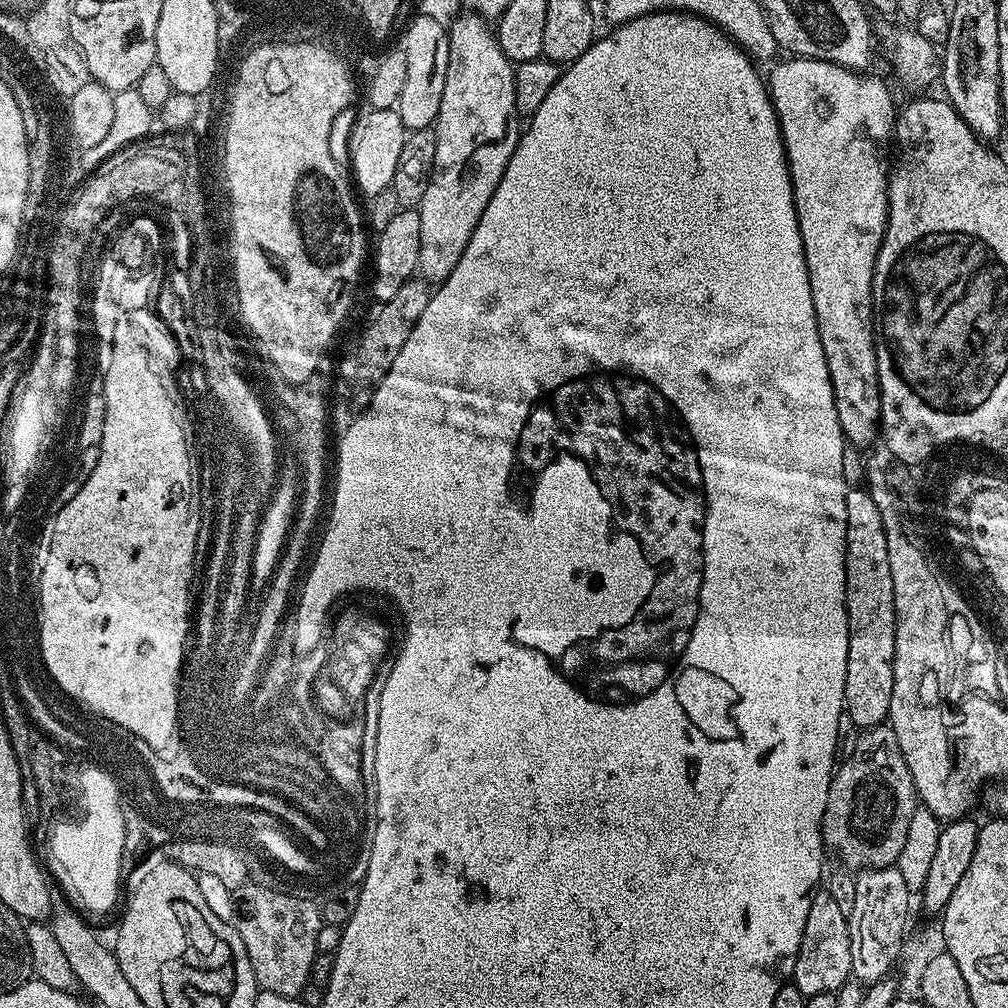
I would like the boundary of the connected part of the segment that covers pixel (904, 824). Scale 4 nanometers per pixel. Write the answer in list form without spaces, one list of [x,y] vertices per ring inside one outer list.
[[[883,723],[876,728],[863,729],[854,746],[854,754],[850,754],[850,758],[840,760],[832,774],[826,798],[824,824],[820,827],[825,849],[853,870],[893,867],[896,859],[902,854],[902,846],[906,843],[906,830],[910,830],[910,818],[914,818],[914,810],[917,807],[916,787],[910,778],[906,758],[898,746],[898,738],[892,727]]]

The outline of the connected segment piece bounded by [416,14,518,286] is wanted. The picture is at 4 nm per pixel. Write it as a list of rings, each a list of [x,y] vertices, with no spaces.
[[[474,14],[470,18],[461,18],[460,24],[454,24],[452,42],[448,46],[446,90],[442,90],[442,106],[438,106],[434,125],[434,166],[430,182],[426,186],[426,194],[422,194],[418,209],[420,249],[416,266],[419,275],[427,280],[429,285],[439,286],[446,278],[450,278],[450,274],[454,274],[454,266],[458,266],[458,258],[462,258],[478,226],[478,218],[482,218],[482,210],[486,210],[486,202],[490,202],[494,190],[498,190],[498,182],[518,143],[517,133],[508,132],[508,123],[515,112],[514,65],[504,56],[495,31],[482,16]]]

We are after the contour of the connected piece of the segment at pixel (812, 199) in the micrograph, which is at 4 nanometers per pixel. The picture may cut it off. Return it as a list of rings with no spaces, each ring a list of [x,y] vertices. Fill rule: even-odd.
[[[788,58],[792,60],[784,60],[781,64],[773,63],[771,65],[772,73],[767,73],[766,83],[768,86],[768,94],[772,98],[772,105],[776,111],[776,117],[780,123],[780,133],[784,139],[784,149],[786,150],[786,158],[788,159],[788,169],[790,170],[790,178],[792,179],[792,193],[794,194],[794,210],[798,218],[798,230],[802,234],[802,250],[806,258],[806,270],[808,271],[808,281],[810,282],[810,294],[814,298],[814,314],[818,322],[818,338],[822,342],[822,350],[826,354],[826,366],[830,370],[830,386],[834,390],[834,406],[838,410],[838,422],[844,431],[844,439],[851,447],[857,450],[864,450],[864,447],[873,439],[877,439],[880,431],[880,379],[878,378],[878,366],[876,365],[876,323],[872,321],[872,279],[874,278],[874,266],[878,258],[878,250],[882,246],[882,238],[884,231],[888,225],[888,178],[890,175],[890,159],[888,160],[888,148],[890,152],[890,141],[894,136],[894,129],[896,127],[896,118],[898,115],[897,105],[892,105],[892,92],[879,80],[876,76],[864,76],[868,74],[861,74],[859,71],[843,68],[837,64],[832,64],[828,60],[809,60],[807,58]]]

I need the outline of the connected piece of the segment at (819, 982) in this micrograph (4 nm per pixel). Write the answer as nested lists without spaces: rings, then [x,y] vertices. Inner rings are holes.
[[[817,891],[810,902],[810,914],[806,914],[806,930],[802,934],[802,942],[791,979],[801,996],[807,998],[823,992],[835,994],[839,992],[841,986],[849,983],[851,976],[848,916],[842,914],[837,900],[828,892]]]

